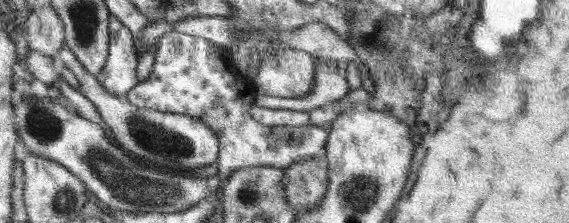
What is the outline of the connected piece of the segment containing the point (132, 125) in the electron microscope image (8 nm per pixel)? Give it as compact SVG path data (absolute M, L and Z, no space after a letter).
M64 45L57 53L63 63L73 72L80 83L79 91L95 104L101 119L113 132L114 142L122 149L128 149L157 167L171 167L179 171L205 167L215 163L218 158L219 140L216 133L209 129L198 117L187 114L160 112L149 108L131 105L124 97L107 91L96 76L91 75L75 54Z

